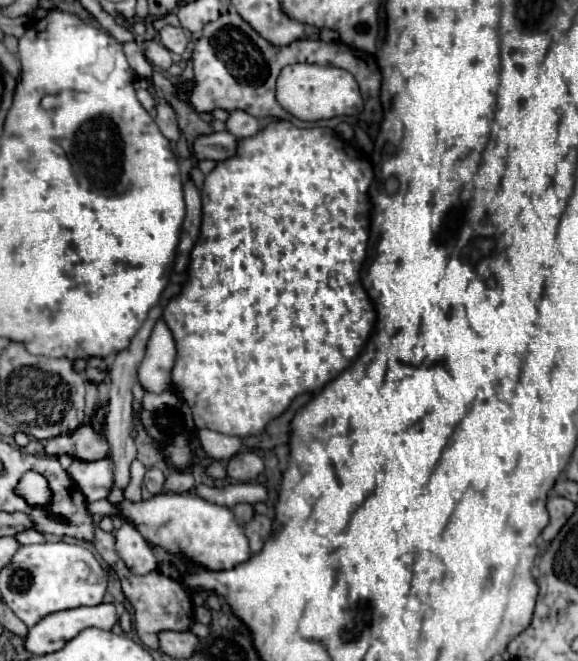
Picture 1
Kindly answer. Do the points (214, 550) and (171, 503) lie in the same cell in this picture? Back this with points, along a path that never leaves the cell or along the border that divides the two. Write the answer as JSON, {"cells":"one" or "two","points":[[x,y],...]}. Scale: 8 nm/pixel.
{"cells":"one","points":[[211,549]]}

